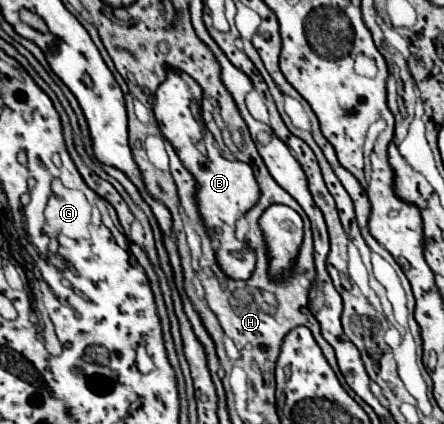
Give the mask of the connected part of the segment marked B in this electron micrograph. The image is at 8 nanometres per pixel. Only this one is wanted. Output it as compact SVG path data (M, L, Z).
M172 70L168 78L158 86L154 94L154 116L158 120L162 136L174 146L182 164L196 180L196 204L206 224L208 236L216 240L216 260L222 272L234 280L248 280L256 266L254 250L248 250L246 242L236 238L236 222L256 204L258 184L252 168L236 158L224 158L216 148L212 134L206 134L190 112L190 100L196 94L194 82L186 82L182 72Z

